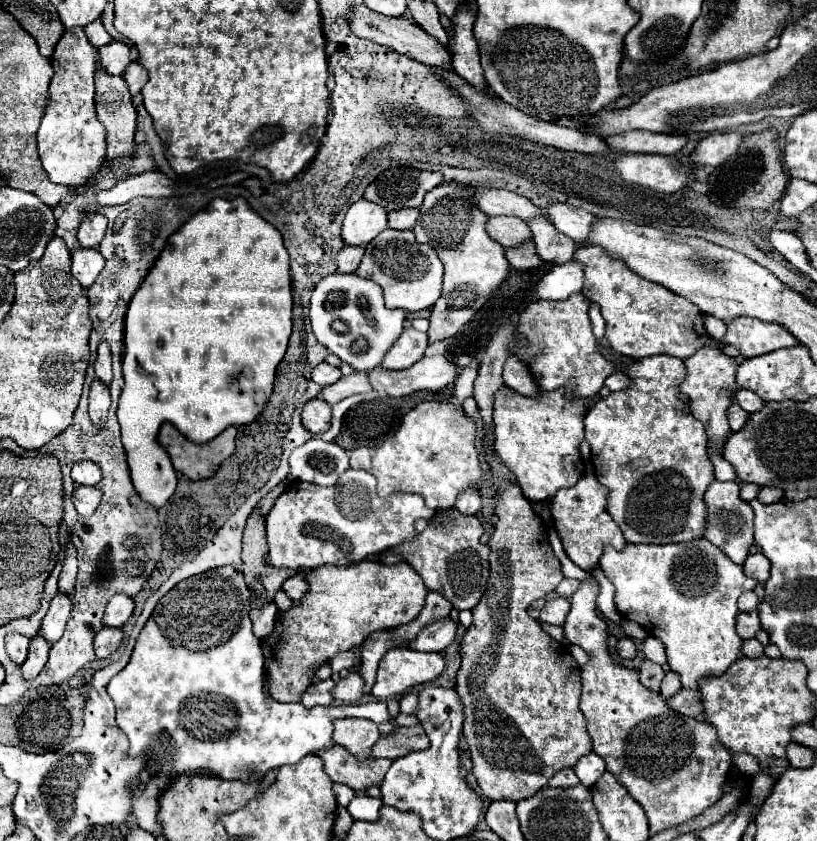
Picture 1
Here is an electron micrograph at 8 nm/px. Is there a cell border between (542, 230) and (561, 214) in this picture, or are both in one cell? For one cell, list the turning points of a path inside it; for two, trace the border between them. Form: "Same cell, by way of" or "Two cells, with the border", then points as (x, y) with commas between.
Two cells, with the border (546, 217), (559, 232), (572, 238), (578, 247)

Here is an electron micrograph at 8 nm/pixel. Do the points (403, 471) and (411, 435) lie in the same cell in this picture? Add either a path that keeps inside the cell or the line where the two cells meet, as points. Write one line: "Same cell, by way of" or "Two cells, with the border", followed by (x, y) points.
Same cell, by way of (411, 465)

